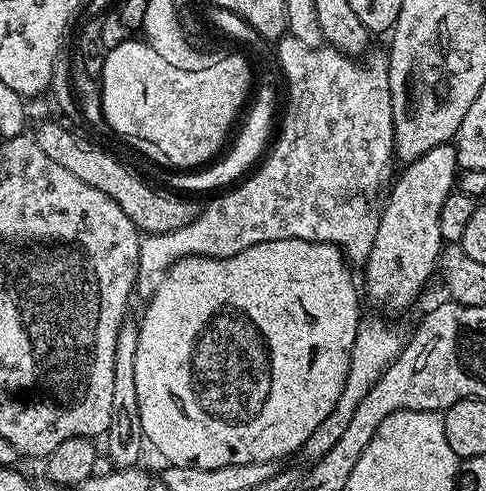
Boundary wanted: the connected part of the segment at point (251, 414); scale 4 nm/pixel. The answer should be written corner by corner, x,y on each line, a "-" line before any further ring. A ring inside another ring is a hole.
276,239
276,240
275,240
275,241
269,241
269,242
268,242
268,243
256,243
256,247
248,247
248,248
247,248
247,249
245,249
245,250
244,250
244,251
240,251
240,252
239,252
239,253
237,253
237,254
236,254
236,255
232,255
232,256
231,256
231,257
182,257
182,258
181,258
181,259
179,259
179,260
178,260
178,261
177,261
177,262
176,262
176,264
174,264
174,265
171,265
171,266
170,266
170,268
169,268
169,269
167,269
167,270
166,270
166,272
165,272
165,274
164,274
164,276
163,276
163,279
162,279
162,281
161,281
161,283
160,283
160,284
159,284
159,285
158,285
158,286
157,286
157,287
156,287
156,291
155,291
155,292
154,292
154,294
153,294
153,295
151,295
151,296
150,296
150,297
149,297
149,299
148,299
148,300
147,300
147,301
146,301
146,302
145,302
145,305
146,305
146,310
144,310
144,311
143,311
143,313
142,313
142,321
141,321
141,320
139,320
139,321
138,321
138,322
137,322
137,326
138,326
138,342
137,342
137,343
136,343
136,397
137,397
137,398
138,398
138,400
139,400
139,415
140,415
140,423
141,423
141,424
142,424
142,432
143,432
143,434
144,434
144,437
145,437
145,440
146,440
146,441
147,441
147,442
149,442
149,444
150,444
150,441
151,441
151,443
152,443
152,444
154,444
154,449
155,449
155,451
156,451
156,452
158,452
158,453
159,453
159,455
160,455
160,456
162,456
162,457
163,457
163,459
164,459
164,460
166,460
166,463
169,463
169,464
170,464
170,465
179,465
179,466
180,466
180,467
204,467
204,468
205,468
205,469
211,469
211,468
212,468
212,467
232,467
232,466
233,466
233,465
235,465
235,464
236,464
236,463
264,463
264,462
265,462
265,461
277,461
277,462
281,462
281,461
282,461
282,460
283,460
283,458
282,458
282,457
286,457
286,456
288,456
288,455
289,455
289,453
291,453
291,455
294,455
294,454
297,454
297,453
298,453
298,451
299,451
299,449
300,449
300,448
301,448
301,446
302,446
302,445
303,445
303,444
304,444
304,443
305,443
305,440
306,440
306,439
308,439
308,438
309,438
309,437
310,437
310,436
311,436
311,435
312,435
312,431
316,431
316,427
319,427
319,425
320,425
320,423
323,423
323,421
324,421
324,419
327,419
327,417
328,417
328,415
329,415
329,413
330,413
330,412
331,412
331,411
332,411
332,409
333,409
333,408
334,408
334,407
336,407
336,403
337,403
337,400
338,400
338,398
339,398
339,397
340,397
340,393
341,393
341,392
342,392
342,390
343,390
343,389
344,389
344,385
345,385
345,380
346,380
346,378
348,378
348,371
349,371
349,361
350,361
350,356
351,356
351,355
352,355
352,347
353,347
353,344
354,344
354,342
355,342
355,341
356,341
356,337
357,337
357,329
358,329
358,325
359,325
359,322
360,322
360,314
359,314
359,315
358,315
358,293
359,293
359,297
360,297
360,289
359,289
359,286
358,286
358,289
357,289
357,287
356,287
356,286
354,286
354,277
353,277
353,275
352,275
352,274
350,274
350,272
352,272
352,269
351,269
351,266
350,266
350,265
349,265
349,264
348,264
348,262
347,262
347,260
346,260
346,257
345,257
345,256
344,256
344,254
342,254
342,250
340,250
340,249
337,249
337,248
336,248
336,246
335,246
335,245
329,245
329,244
328,244
328,243
320,243
320,242
319,242
319,241
305,241
305,240
304,240
304,239

